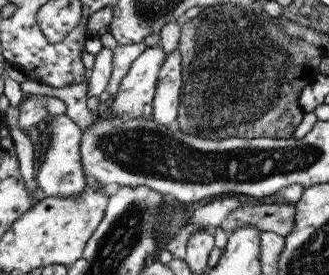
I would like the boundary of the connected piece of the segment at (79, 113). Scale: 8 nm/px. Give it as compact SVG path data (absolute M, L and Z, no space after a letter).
M79 83L66 86L58 90L57 99L61 99L67 105L66 114L82 129L95 120L96 114L89 111L90 99L87 93L88 83Z

